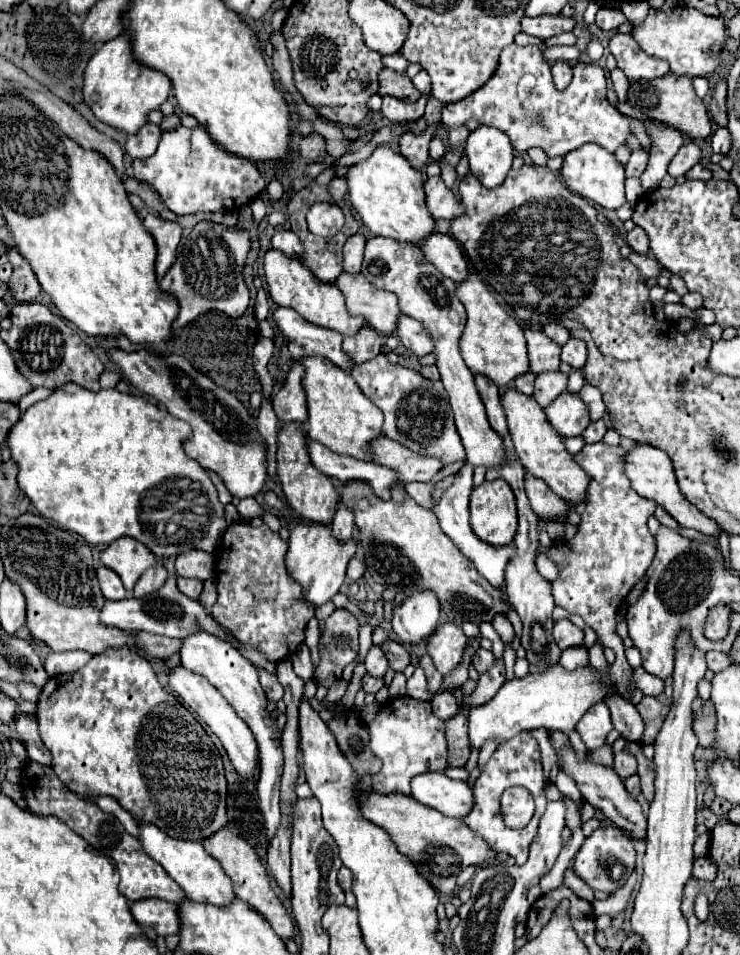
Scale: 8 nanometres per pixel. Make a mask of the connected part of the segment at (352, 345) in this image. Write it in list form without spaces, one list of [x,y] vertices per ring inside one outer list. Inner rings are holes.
[[[364,325],[354,339],[344,339],[342,347],[354,363],[364,363],[382,353],[382,337],[370,325]]]

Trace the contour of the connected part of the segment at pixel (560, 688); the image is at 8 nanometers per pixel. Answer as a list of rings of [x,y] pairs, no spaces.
[[[560,663],[540,671],[526,675],[524,679],[506,681],[494,699],[482,707],[472,707],[468,711],[470,719],[470,743],[472,747],[482,747],[486,739],[498,737],[500,743],[512,739],[524,729],[544,727],[544,729],[560,729],[570,733],[578,719],[594,705],[604,701],[610,693],[620,693],[610,673],[602,673],[592,665],[580,667],[580,671],[566,671]]]

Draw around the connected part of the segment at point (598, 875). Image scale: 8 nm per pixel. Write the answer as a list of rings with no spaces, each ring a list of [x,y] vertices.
[[[602,825],[598,827],[580,847],[580,851],[574,857],[572,869],[576,871],[578,877],[582,877],[594,891],[606,891],[606,893],[614,893],[616,889],[620,889],[626,879],[630,877],[630,873],[634,871],[634,859],[636,859],[636,851],[634,851],[634,843],[630,837],[626,837],[618,827],[614,825]]]

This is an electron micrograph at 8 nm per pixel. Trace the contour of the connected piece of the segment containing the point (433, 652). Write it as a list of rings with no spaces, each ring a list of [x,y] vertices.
[[[452,621],[436,627],[434,635],[426,639],[426,651],[442,675],[450,673],[462,661],[466,641],[468,637],[464,635],[462,627]]]

